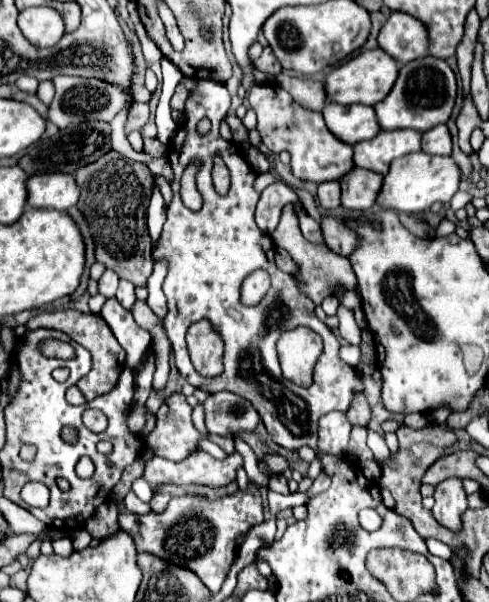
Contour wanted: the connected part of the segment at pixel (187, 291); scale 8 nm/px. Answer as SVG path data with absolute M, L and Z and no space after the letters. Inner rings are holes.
M199 81L197 89L189 93L189 99L185 103L187 121L177 129L169 145L169 161L175 173L175 183L171 185L171 189L175 197L167 207L167 221L157 245L153 247L153 259L167 263L163 293L167 295L169 313L165 315L163 325L175 353L177 369L193 387L203 387L203 391L207 393L225 389L241 395L257 409L273 441L285 449L295 451L305 445L305 411L319 407L325 415L329 411L341 411L341 407L349 407L353 393L363 389L363 381L353 367L345 369L349 365L339 359L341 345L337 337L323 321L315 317L315 303L311 303L311 299L303 295L299 279L295 279L295 275L283 273L275 265L275 245L271 237L265 235L255 223L255 205L259 193L253 189L253 181L257 173L249 167L235 143L219 137L219 123L227 115L229 105L231 95L225 85L215 81ZM203 117L211 121L211 131L205 135L197 131L197 123ZM215 155L221 155L225 165L231 169L231 189L225 197L221 197L211 183L211 167ZM193 157L201 159L197 191L203 197L203 207L199 211L187 209L179 193L181 175L189 159ZM257 269L265 269L269 273L271 287L257 305L247 307L241 303L241 283ZM199 319L209 319L223 333L225 371L219 377L201 377L189 359L185 331ZM299 325L305 325L323 337L323 355L319 357L319 363L315 367L313 385L307 389L291 385L291 381L283 379L275 351L279 335Z

